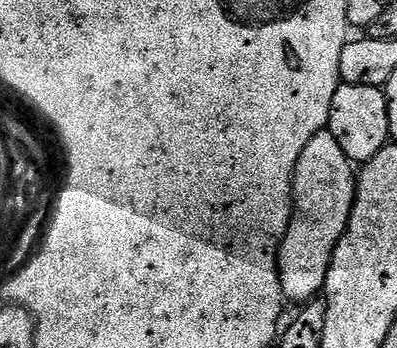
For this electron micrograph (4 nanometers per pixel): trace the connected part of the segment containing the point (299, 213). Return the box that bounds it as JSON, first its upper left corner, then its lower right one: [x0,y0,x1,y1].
[279,131,357,302]

